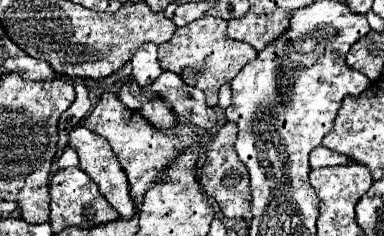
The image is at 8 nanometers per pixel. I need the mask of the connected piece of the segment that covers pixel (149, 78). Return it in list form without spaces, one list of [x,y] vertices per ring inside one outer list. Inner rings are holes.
[[[143,44],[131,58],[131,76],[129,82],[137,84],[139,88],[145,88],[153,84],[161,76],[161,66],[157,60],[157,46],[155,44]]]

